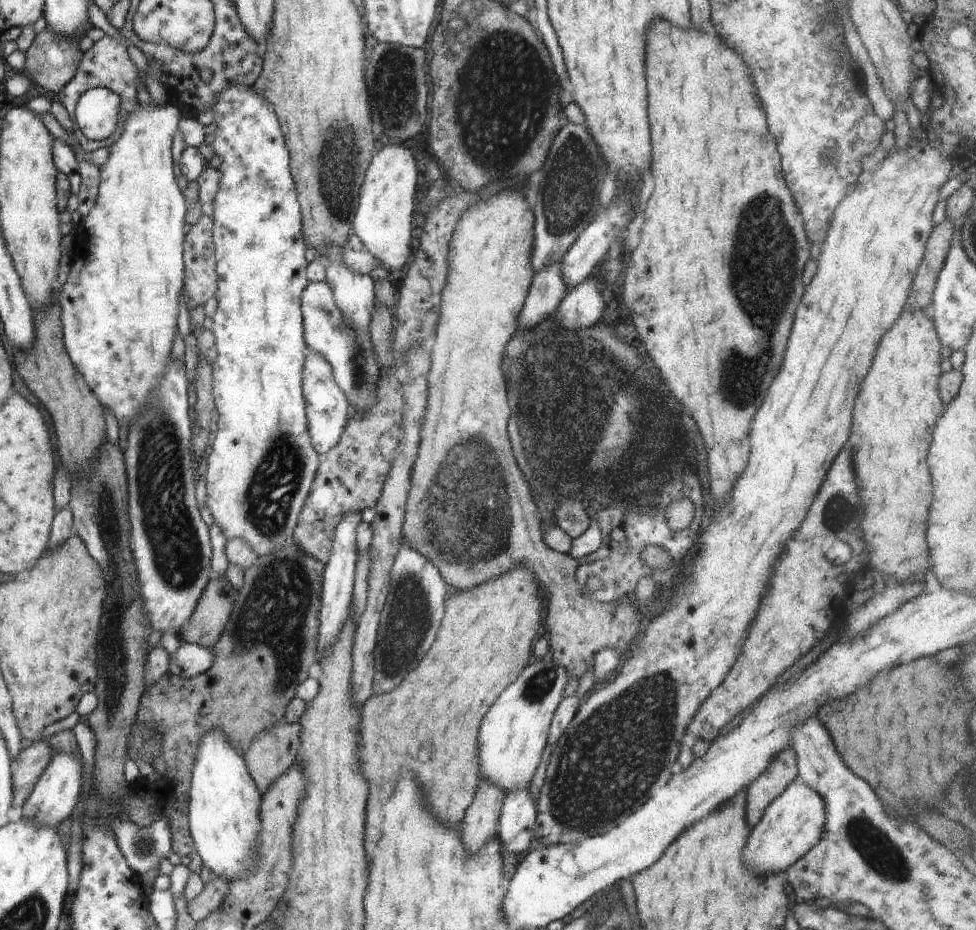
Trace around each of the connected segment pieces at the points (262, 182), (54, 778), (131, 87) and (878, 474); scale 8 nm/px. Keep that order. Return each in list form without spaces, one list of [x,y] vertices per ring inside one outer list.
[[[232,84],[230,88],[226,88],[220,96],[217,96],[216,102],[214,102],[214,106],[211,108],[212,112],[214,112],[214,121],[213,123],[216,124],[216,130],[213,132],[214,134],[214,141],[210,142],[210,146],[214,147],[214,154],[222,160],[220,162],[219,170],[220,174],[220,186],[218,186],[218,192],[214,197],[213,208],[214,211],[214,224],[213,224],[213,234],[211,239],[214,243],[214,256],[216,261],[216,274],[217,274],[217,291],[215,294],[215,298],[217,300],[217,308],[212,317],[212,329],[215,336],[215,346],[217,357],[211,366],[212,372],[212,394],[214,395],[214,402],[215,408],[218,409],[219,412],[219,419],[215,426],[213,426],[213,439],[210,441],[212,445],[212,451],[210,454],[206,455],[206,474],[204,474],[204,480],[206,482],[206,506],[210,510],[212,517],[214,518],[214,524],[218,524],[218,528],[222,528],[222,532],[224,532],[224,536],[226,536],[226,540],[234,540],[234,538],[239,538],[240,540],[244,540],[246,544],[250,544],[250,546],[256,552],[256,556],[272,556],[274,552],[278,552],[279,546],[281,546],[287,540],[293,540],[293,530],[295,526],[298,524],[299,514],[308,498],[312,482],[314,480],[314,476],[318,470],[318,466],[321,462],[323,456],[319,455],[316,450],[314,450],[314,446],[312,446],[312,441],[310,440],[310,434],[308,434],[308,424],[306,424],[306,400],[304,400],[304,396],[302,396],[302,368],[304,368],[304,360],[306,360],[306,346],[304,340],[304,325],[303,325],[303,318],[302,318],[302,309],[300,306],[300,296],[302,296],[302,292],[304,292],[304,288],[309,283],[308,278],[306,278],[306,266],[308,262],[306,262],[306,244],[304,244],[304,238],[302,238],[302,215],[300,214],[300,205],[298,204],[298,197],[296,196],[296,188],[294,188],[294,180],[292,180],[292,174],[290,174],[290,156],[288,156],[288,150],[286,150],[286,142],[284,142],[284,137],[282,136],[282,129],[280,128],[280,122],[278,122],[278,118],[274,116],[274,110],[272,110],[272,106],[268,104],[268,100],[260,94],[260,92],[256,92],[254,88],[251,86],[244,86],[244,84]]]
[[[59,749],[56,751],[53,762],[46,767],[44,774],[41,775],[40,782],[37,783],[36,790],[29,796],[22,808],[22,818],[32,820],[38,826],[58,826],[68,817],[79,801],[81,794],[82,763],[74,754],[66,754]]]
[[[105,34],[103,38],[96,42],[91,42],[85,48],[79,60],[76,74],[69,80],[55,95],[64,105],[68,116],[74,121],[76,119],[77,104],[86,91],[96,87],[104,87],[115,92],[121,100],[123,115],[130,114],[138,108],[138,78],[139,70],[128,56],[128,44],[116,37]]]
[[[945,219],[932,228],[922,262],[920,262],[910,287],[904,310],[892,328],[878,343],[872,366],[860,385],[852,414],[852,428],[848,442],[852,444],[856,482],[860,486],[860,498],[866,506],[862,532],[868,550],[868,563],[872,570],[882,572],[887,586],[922,580],[929,570],[929,546],[926,544],[928,510],[932,504],[932,476],[926,464],[928,450],[932,442],[932,432],[938,418],[944,412],[945,404],[938,394],[940,372],[940,339],[936,336],[933,320],[932,296],[940,270],[946,262],[950,244],[956,237],[954,221]]]

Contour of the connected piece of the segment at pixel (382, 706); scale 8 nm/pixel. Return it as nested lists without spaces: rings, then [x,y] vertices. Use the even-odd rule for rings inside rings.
[[[518,564],[504,576],[498,576],[486,584],[460,591],[444,601],[444,618],[436,633],[436,640],[422,657],[417,667],[393,691],[372,695],[360,710],[360,752],[358,764],[364,780],[368,780],[370,796],[366,804],[366,852],[372,854],[374,828],[380,826],[380,800],[388,800],[394,790],[396,778],[404,768],[414,770],[422,782],[432,812],[442,820],[446,828],[458,826],[472,804],[482,780],[478,764],[478,732],[482,718],[509,684],[512,684],[524,667],[533,659],[533,645],[540,626],[542,612],[540,586],[528,568]],[[428,750],[428,758],[422,762],[420,752]]]

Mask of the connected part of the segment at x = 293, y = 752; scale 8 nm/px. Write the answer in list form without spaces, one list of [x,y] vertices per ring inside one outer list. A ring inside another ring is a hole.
[[[283,721],[270,726],[266,732],[260,732],[249,744],[248,752],[244,754],[246,768],[250,772],[252,780],[255,782],[259,792],[266,794],[270,784],[277,778],[288,772],[288,768],[297,760],[298,750],[300,750],[302,726],[300,722],[286,723]]]

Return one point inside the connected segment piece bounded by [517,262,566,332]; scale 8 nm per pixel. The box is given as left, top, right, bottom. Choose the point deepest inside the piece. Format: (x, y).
(546, 291)

